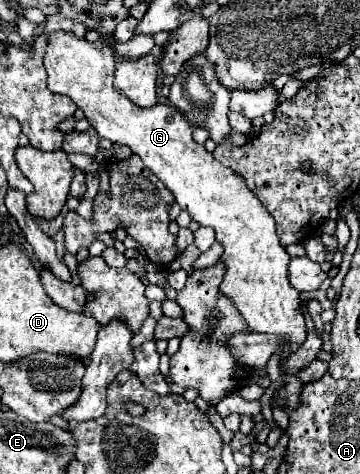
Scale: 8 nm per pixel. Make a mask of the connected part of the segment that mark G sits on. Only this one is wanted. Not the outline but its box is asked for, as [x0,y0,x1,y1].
[44,32,306,414]

